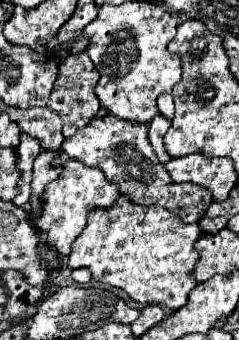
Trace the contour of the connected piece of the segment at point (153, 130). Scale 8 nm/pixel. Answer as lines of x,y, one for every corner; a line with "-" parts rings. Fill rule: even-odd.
156,115
156,117
148,123
148,139
150,139
152,149
156,151
156,155
158,155
158,159
160,159
162,165
166,165
166,163
170,161
170,155
166,153
166,149
164,149
164,145
162,145
162,139
164,139
168,127
170,127
170,121
168,121
166,117
162,117
162,115

